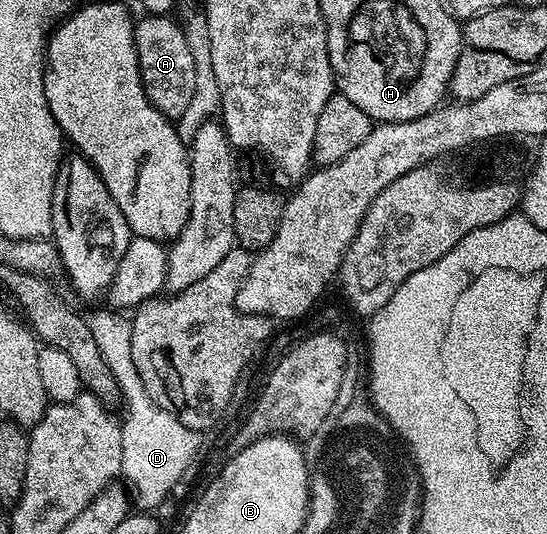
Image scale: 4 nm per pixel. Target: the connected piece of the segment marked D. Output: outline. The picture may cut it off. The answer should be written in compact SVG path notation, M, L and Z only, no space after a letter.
M100 309L87 316L90 333L97 342L114 379L119 386L121 402L126 411L122 414L122 465L121 476L134 485L133 500L144 511L155 510L181 479L189 467L200 445L201 434L184 426L172 413L166 412L146 393L142 377L133 361L131 342L133 340L132 320L123 312L114 309Z

